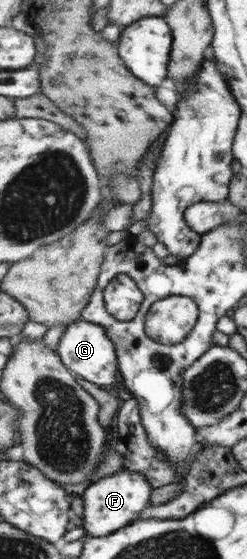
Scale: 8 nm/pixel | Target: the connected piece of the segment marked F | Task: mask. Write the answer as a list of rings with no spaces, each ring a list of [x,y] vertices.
[[[127,470],[92,482],[81,496],[84,502],[83,527],[90,536],[102,537],[129,526],[151,505],[154,489],[144,474]]]

